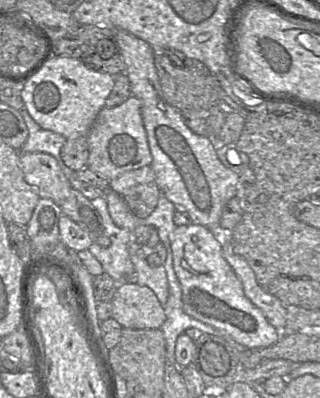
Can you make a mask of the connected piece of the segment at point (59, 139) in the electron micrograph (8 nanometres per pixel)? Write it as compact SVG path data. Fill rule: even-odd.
M23 108L20 111L28 129L28 138L19 152L41 152L52 155L64 172L69 170L61 158L61 149L66 142L65 137L55 132L41 128Z

